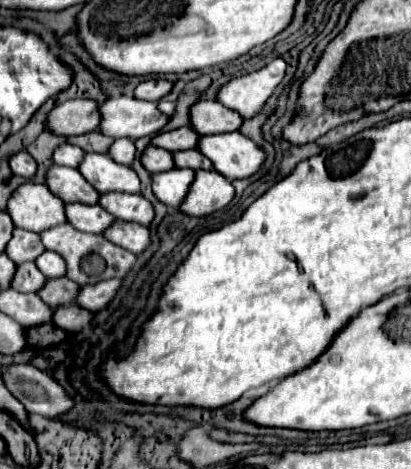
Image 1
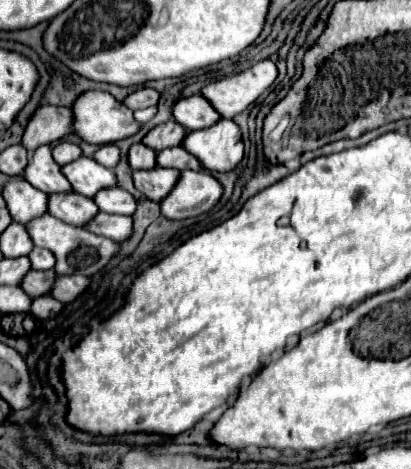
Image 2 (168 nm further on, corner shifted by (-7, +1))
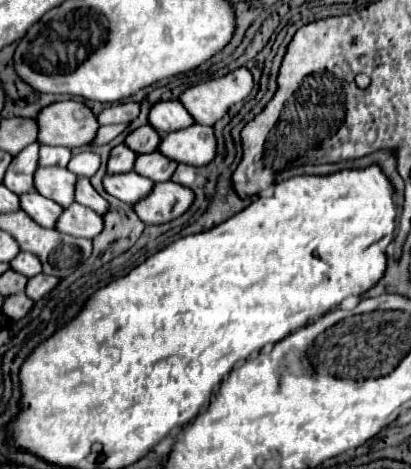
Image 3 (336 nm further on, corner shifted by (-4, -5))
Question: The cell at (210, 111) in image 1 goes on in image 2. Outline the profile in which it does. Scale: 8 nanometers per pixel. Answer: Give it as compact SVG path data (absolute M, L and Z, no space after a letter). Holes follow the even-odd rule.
M200 94L180 98L172 108L172 116L186 132L212 126L214 122L220 120L220 114L216 114L212 104Z

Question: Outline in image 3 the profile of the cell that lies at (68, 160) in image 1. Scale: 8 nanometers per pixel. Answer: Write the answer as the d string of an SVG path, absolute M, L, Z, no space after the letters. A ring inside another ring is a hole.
M41 146L39 150L39 166L67 166L71 160L69 148L55 148L55 146Z

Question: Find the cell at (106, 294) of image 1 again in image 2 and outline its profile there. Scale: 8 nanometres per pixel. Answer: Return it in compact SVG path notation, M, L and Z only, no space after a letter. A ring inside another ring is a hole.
M56 276L56 282L52 286L52 296L62 302L68 304L72 300L76 300L90 284L90 278L86 276Z

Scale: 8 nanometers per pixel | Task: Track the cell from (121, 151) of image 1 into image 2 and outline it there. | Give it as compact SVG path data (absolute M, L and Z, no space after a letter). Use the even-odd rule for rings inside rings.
M104 144L100 146L94 156L98 160L98 164L104 164L106 168L114 168L118 164L118 158L120 158L120 150L114 146L114 144Z

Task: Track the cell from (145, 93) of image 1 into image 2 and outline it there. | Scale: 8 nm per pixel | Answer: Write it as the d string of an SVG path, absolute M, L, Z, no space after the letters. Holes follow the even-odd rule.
M140 88L132 94L128 94L122 104L132 108L132 110L138 110L138 108L148 108L148 106L156 106L158 104L158 98L160 98L160 92L156 92L154 88Z

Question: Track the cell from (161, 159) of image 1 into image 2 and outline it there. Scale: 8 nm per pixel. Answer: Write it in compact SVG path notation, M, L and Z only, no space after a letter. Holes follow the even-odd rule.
M142 142L132 144L128 150L128 164L132 170L150 170L156 168L156 152Z

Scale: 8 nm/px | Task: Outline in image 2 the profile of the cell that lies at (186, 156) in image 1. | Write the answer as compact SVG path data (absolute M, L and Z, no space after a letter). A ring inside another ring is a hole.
M182 146L168 148L156 152L156 166L160 168L176 168L176 170L200 170L200 162L188 154Z

